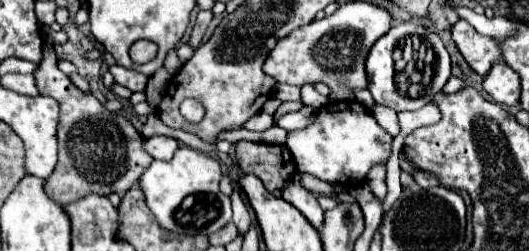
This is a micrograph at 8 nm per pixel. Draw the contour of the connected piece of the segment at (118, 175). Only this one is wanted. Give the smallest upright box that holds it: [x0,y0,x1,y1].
[34,43,152,203]

